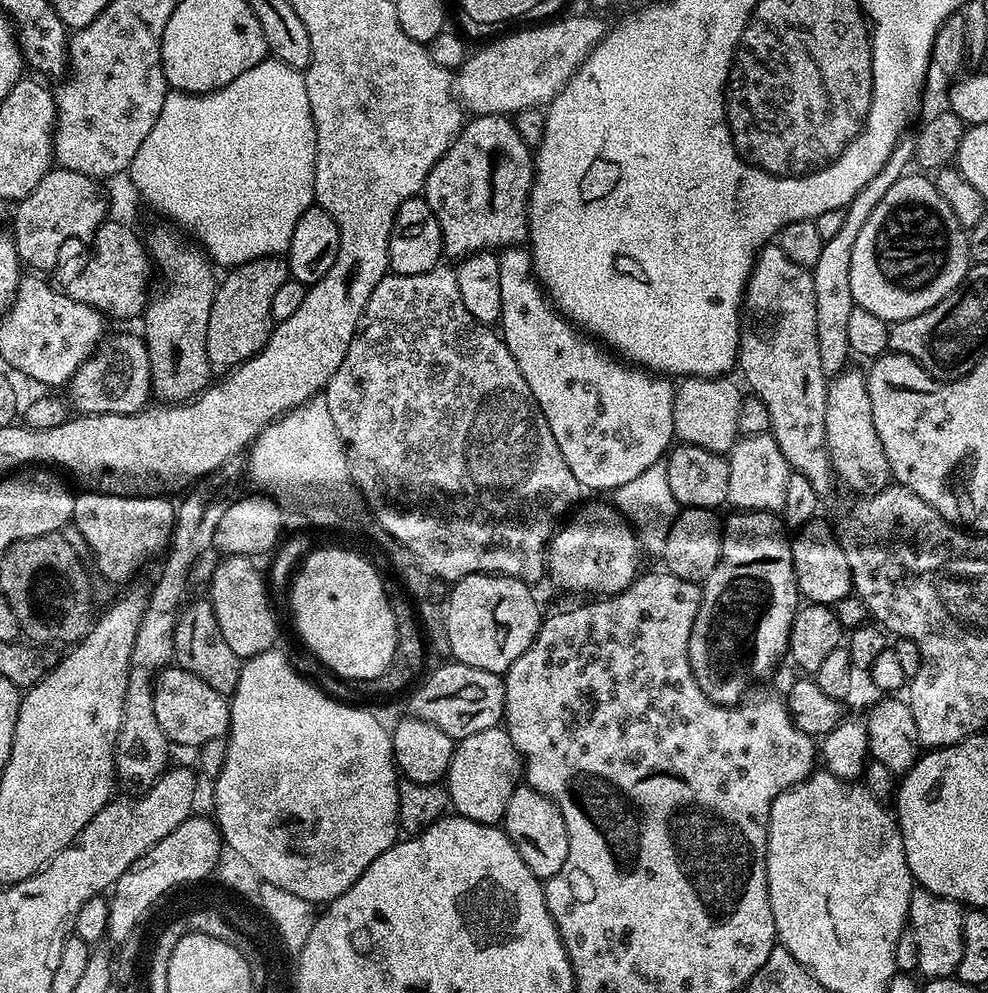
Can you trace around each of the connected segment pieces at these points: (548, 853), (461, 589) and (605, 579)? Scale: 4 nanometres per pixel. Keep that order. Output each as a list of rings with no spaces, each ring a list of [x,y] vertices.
[[[518,786],[514,794],[510,794],[510,802],[506,802],[502,827],[514,850],[522,854],[522,862],[530,866],[541,882],[547,882],[551,876],[558,874],[558,870],[562,870],[570,850],[570,838],[566,834],[566,822],[562,822],[562,810],[558,810],[556,801],[533,788]]]
[[[490,572],[470,574],[451,585],[444,609],[444,629],[448,631],[447,651],[453,661],[478,670],[507,672],[515,660],[534,642],[542,611],[523,580]]]
[[[611,503],[582,504],[571,513],[572,521],[561,528],[559,525],[548,541],[547,579],[552,579],[564,592],[593,592],[591,595],[596,598],[614,596],[641,575],[639,535]]]

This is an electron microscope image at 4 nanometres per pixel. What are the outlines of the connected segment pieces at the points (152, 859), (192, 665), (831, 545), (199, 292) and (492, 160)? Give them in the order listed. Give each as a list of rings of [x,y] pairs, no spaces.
[[[193,814],[177,828],[170,830],[170,834],[166,834],[166,838],[162,838],[162,842],[155,844],[142,858],[138,858],[111,889],[107,939],[116,944],[130,939],[136,923],[147,914],[148,907],[159,896],[166,895],[179,884],[192,886],[196,878],[204,878],[208,868],[212,867],[213,857],[222,856],[216,850],[216,835],[219,832],[215,819],[208,817],[207,820],[204,816]]]
[[[200,598],[193,604],[185,603],[181,607],[180,615],[176,618],[172,655],[179,667],[194,674],[194,678],[202,678],[202,682],[206,682],[206,686],[214,686],[214,690],[230,694],[238,686],[241,658],[230,650],[226,638],[222,638],[218,618],[214,618],[214,610],[207,599]]]
[[[820,519],[806,522],[791,537],[796,589],[807,603],[835,606],[839,600],[853,595],[852,571],[850,562],[846,562],[846,554],[842,554],[840,539],[836,537],[833,525]]]
[[[164,224],[154,225],[146,235],[149,257],[158,276],[160,272],[160,289],[149,295],[144,306],[142,335],[150,360],[152,396],[164,404],[183,404],[185,400],[199,396],[214,380],[214,369],[206,358],[206,326],[210,322],[210,306],[214,302],[218,276],[212,273],[213,261],[199,243],[189,239],[179,227]]]
[[[478,116],[461,128],[452,145],[438,158],[424,183],[422,199],[430,206],[440,227],[445,257],[463,258],[473,252],[503,250],[520,246],[528,238],[528,196],[534,179],[534,152],[518,134],[515,123],[508,116]]]

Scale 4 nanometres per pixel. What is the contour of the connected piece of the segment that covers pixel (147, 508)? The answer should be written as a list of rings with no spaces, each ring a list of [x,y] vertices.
[[[81,491],[74,495],[71,523],[76,524],[86,547],[92,551],[96,568],[108,580],[128,580],[151,552],[163,553],[172,539],[176,509],[167,495],[119,496]]]

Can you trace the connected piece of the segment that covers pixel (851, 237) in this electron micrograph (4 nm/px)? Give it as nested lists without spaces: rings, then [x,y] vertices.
[[[908,134],[901,135],[899,142],[890,150],[890,158],[854,194],[854,198],[848,203],[848,207],[843,209],[844,217],[842,226],[835,232],[834,238],[824,241],[822,254],[818,262],[811,268],[812,281],[814,282],[814,307],[818,318],[818,358],[822,358],[822,370],[825,374],[835,374],[845,371],[847,360],[850,360],[850,342],[848,340],[848,319],[850,310],[854,306],[852,291],[850,290],[850,257],[854,254],[854,242],[858,242],[858,234],[862,234],[862,226],[870,219],[870,214],[874,214],[874,206],[886,198],[890,186],[898,182],[909,171],[908,163],[911,165],[915,161],[915,139]]]

